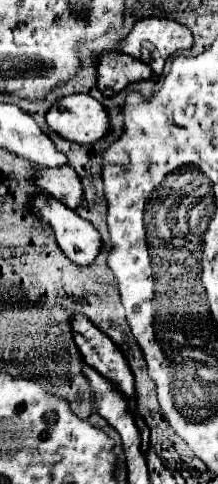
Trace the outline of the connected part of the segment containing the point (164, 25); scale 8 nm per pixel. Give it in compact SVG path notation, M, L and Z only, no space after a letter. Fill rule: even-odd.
M143 18L135 24L133 32L121 42L121 52L145 62L151 66L153 74L161 74L165 60L177 50L193 46L191 30L169 18ZM145 44L153 44L153 50L147 50Z

